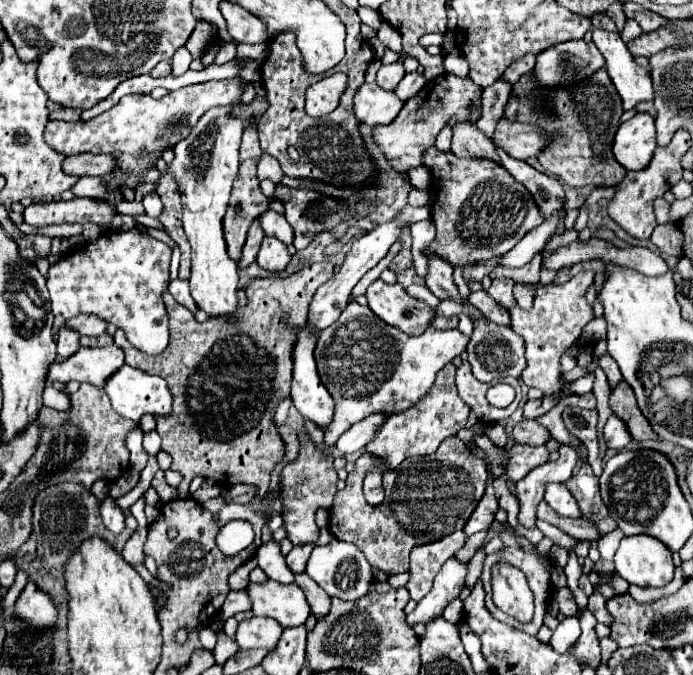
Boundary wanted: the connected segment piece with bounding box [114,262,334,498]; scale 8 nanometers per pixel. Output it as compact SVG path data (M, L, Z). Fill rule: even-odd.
M330 262L312 264L286 278L266 278L256 280L246 288L248 304L238 308L236 324L226 324L226 320L206 320L196 322L188 308L178 304L170 292L164 292L162 300L170 318L170 344L158 356L148 356L130 346L122 328L116 330L114 342L124 348L126 362L132 368L142 368L146 374L162 376L172 392L174 406L170 416L156 416L156 432L162 438L162 450L168 452L174 462L172 468L180 470L184 482L178 486L180 498L186 498L186 488L194 476L212 478L216 484L228 488L232 484L254 484L260 496L268 492L270 472L284 458L286 446L274 426L276 408L290 394L292 380L292 344L298 334L298 326L306 322L308 306L316 290L328 282L334 274Z

